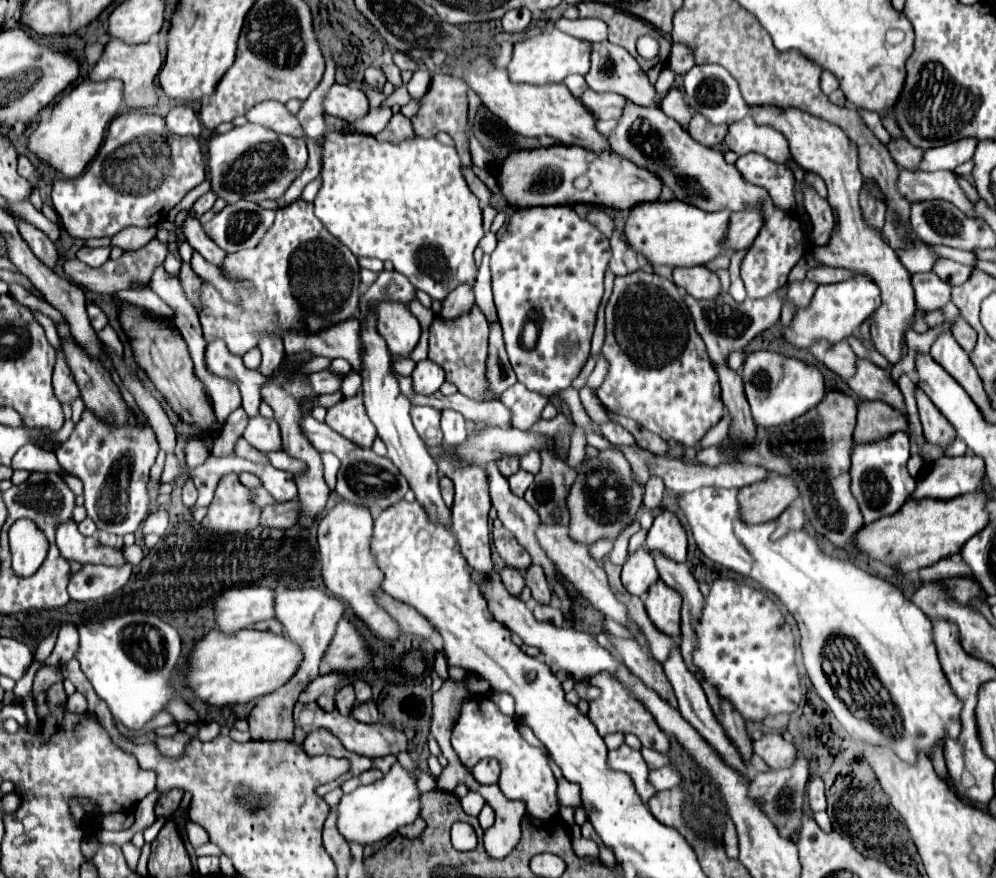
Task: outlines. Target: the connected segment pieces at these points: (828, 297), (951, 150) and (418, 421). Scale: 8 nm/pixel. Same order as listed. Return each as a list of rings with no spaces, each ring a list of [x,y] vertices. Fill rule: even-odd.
[[[856,275],[854,279],[846,279],[832,285],[820,285],[808,307],[802,307],[794,313],[790,325],[778,325],[786,343],[796,349],[808,349],[816,339],[826,339],[828,343],[840,343],[856,333],[864,319],[868,319],[874,309],[880,305],[880,289],[866,275]]]
[[[960,139],[960,143],[948,143],[944,147],[928,149],[918,169],[920,171],[938,171],[938,169],[954,171],[958,165],[972,159],[976,145],[978,145],[976,139]]]
[[[412,407],[412,421],[420,435],[420,439],[428,447],[438,447],[442,443],[442,429],[440,429],[440,411],[432,407]]]

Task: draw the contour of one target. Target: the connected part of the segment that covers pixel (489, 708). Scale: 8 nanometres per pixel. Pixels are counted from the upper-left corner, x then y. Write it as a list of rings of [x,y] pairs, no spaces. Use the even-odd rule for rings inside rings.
[[[470,699],[462,707],[462,715],[452,729],[452,747],[468,769],[472,769],[484,757],[498,759],[502,767],[498,781],[500,791],[508,799],[524,801],[528,815],[538,819],[550,819],[558,813],[560,803],[556,797],[556,779],[552,775],[544,749],[528,745],[518,733],[516,719],[500,713],[490,699]]]

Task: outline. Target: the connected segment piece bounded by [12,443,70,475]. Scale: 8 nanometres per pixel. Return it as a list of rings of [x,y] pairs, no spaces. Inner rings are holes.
[[[32,443],[20,447],[12,459],[12,469],[26,469],[26,471],[60,471],[64,475],[70,475],[58,465],[56,453],[40,449]]]

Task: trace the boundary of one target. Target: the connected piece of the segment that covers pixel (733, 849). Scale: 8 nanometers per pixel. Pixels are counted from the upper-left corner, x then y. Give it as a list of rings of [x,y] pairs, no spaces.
[[[726,821],[726,829],[724,829],[724,843],[728,849],[728,857],[738,857],[738,837],[736,837],[736,827],[732,825],[732,821]]]

